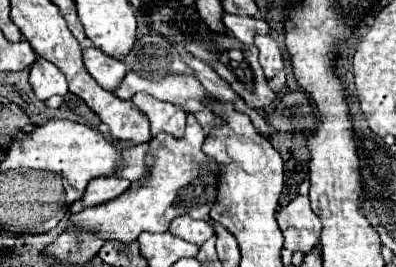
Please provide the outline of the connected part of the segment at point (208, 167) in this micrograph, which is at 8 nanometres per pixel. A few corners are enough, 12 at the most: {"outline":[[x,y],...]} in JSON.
{"outline":[[193,114],[149,140],[147,174],[69,226],[131,242],[181,214],[209,220],[221,172]]}

